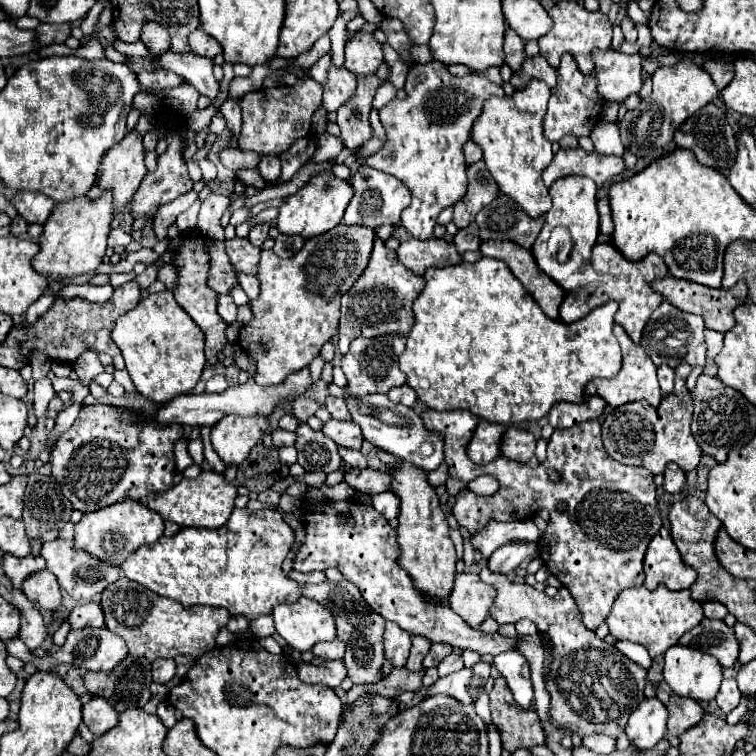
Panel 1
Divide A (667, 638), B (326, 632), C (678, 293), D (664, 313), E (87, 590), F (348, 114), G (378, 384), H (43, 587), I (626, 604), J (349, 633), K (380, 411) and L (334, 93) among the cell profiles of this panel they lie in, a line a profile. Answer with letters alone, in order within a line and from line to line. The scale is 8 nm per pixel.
A I
B
C
D
E
F
G
H
J
K
L

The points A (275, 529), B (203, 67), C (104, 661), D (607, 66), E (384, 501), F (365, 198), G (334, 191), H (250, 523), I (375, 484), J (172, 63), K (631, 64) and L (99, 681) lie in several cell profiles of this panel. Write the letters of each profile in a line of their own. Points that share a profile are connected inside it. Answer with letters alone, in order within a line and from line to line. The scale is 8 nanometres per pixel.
A H
B J
C
D K
E
F
G
I
L

